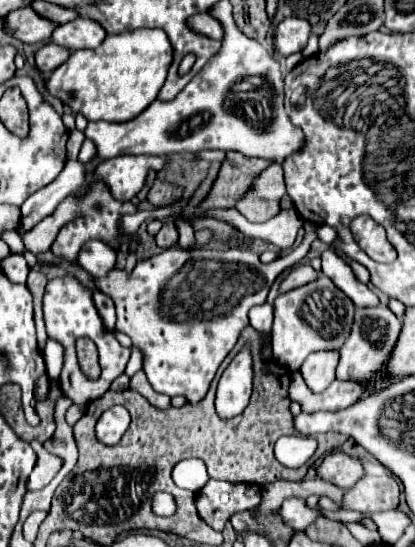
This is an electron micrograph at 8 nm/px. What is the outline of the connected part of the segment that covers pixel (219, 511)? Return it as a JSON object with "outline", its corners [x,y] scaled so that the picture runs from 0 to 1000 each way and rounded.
{"outline":[[[504,876],[499,887],[470,909],[470,923],[484,949],[518,971],[537,971],[542,956],[561,938],[610,931],[624,923],[624,916],[629,905],[605,887],[561,887],[523,876]]]}

